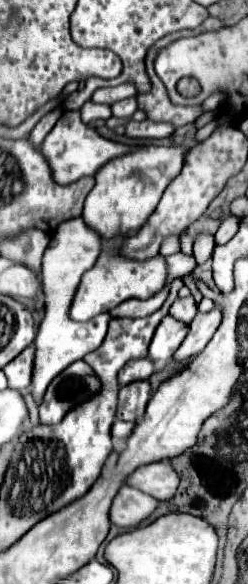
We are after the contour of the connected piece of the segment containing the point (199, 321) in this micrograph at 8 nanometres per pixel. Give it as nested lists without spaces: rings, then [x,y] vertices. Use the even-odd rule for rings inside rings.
[[[214,307],[210,313],[206,315],[196,315],[194,321],[190,323],[190,333],[186,335],[184,343],[178,347],[178,351],[172,355],[172,361],[176,363],[184,363],[188,359],[192,359],[194,355],[198,355],[200,351],[204,351],[204,347],[208,345],[208,341],[212,339],[214,331],[218,329],[222,321],[220,315],[220,307]]]

